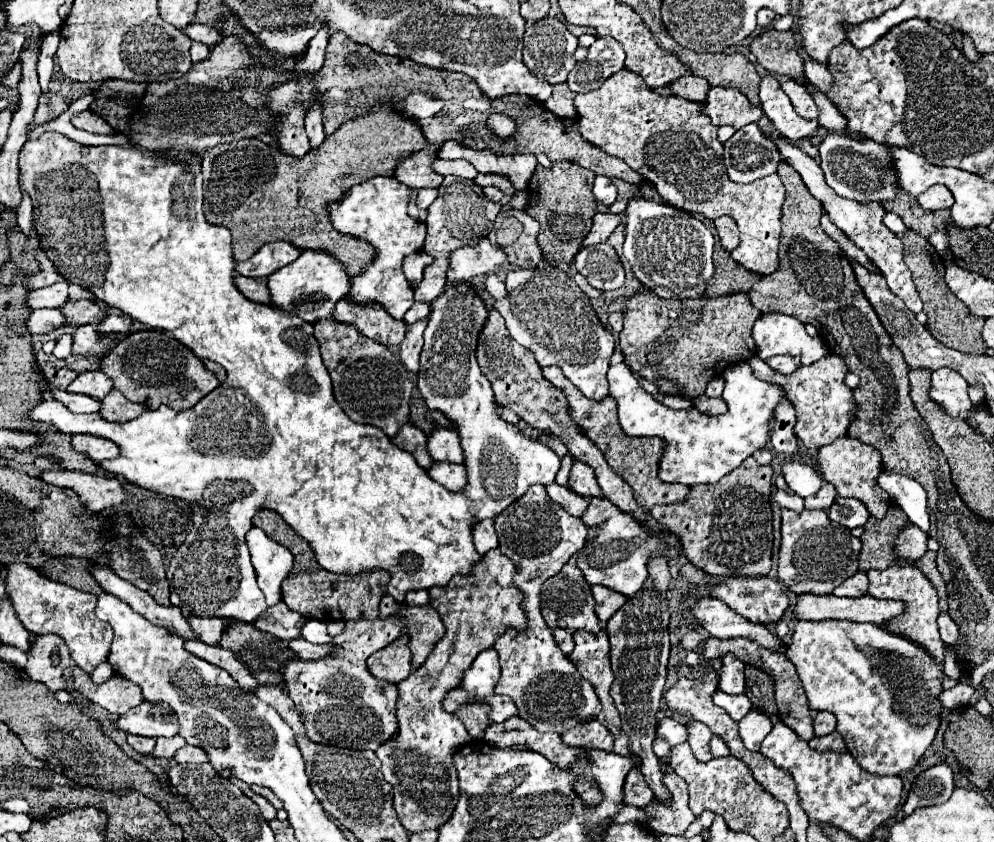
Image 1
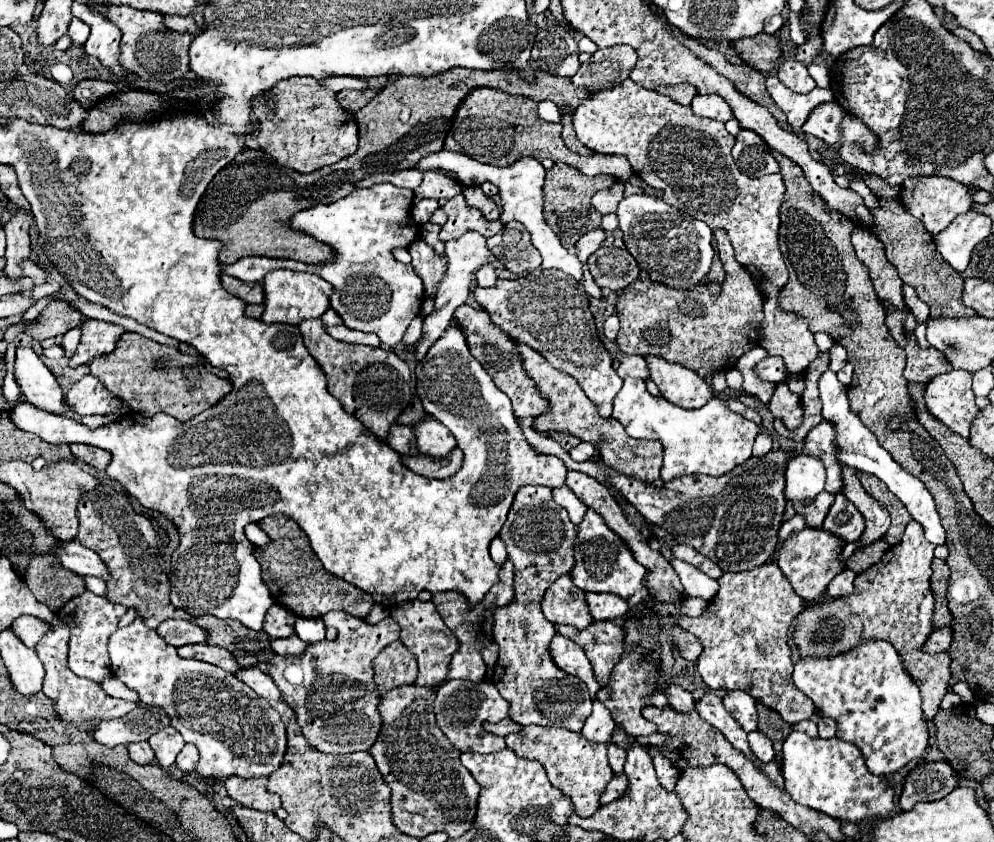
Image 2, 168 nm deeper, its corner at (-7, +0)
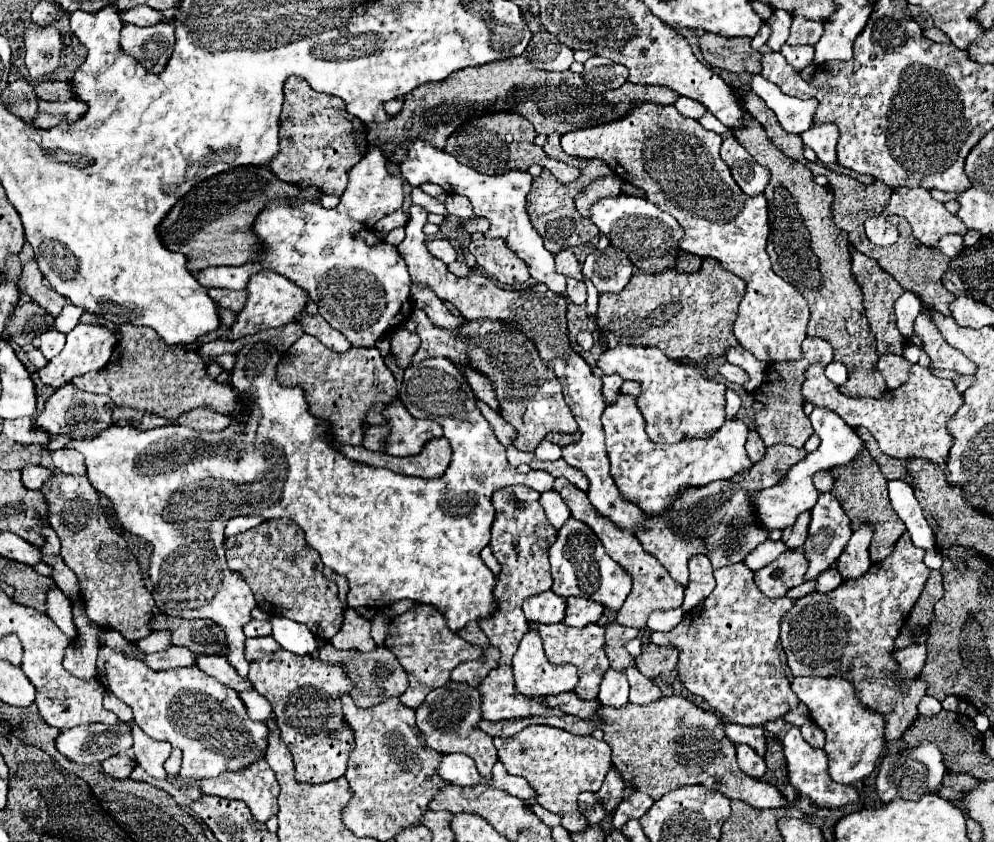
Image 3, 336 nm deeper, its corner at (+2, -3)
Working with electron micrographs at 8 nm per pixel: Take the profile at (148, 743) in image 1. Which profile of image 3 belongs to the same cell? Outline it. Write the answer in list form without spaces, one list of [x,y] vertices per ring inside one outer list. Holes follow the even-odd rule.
[[[124,753],[114,755],[114,757],[106,759],[106,761],[102,761],[100,767],[102,767],[102,773],[112,777],[112,779],[126,779],[130,775],[130,771],[132,771],[130,757],[124,755]]]

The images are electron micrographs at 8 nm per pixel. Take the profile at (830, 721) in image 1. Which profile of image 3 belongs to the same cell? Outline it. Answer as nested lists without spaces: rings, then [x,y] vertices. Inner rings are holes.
[[[806,721],[800,729],[802,729],[802,737],[804,737],[804,741],[808,745],[812,745],[816,749],[822,749],[824,747],[824,731],[816,723]]]

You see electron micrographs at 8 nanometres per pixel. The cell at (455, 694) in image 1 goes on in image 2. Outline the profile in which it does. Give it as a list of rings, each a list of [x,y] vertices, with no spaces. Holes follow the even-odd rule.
[[[449,680],[445,682],[439,690],[437,690],[437,698],[435,698],[435,716],[437,716],[437,724],[443,730],[443,734],[451,740],[451,744],[455,744],[457,750],[461,752],[481,752],[481,754],[489,754],[495,750],[503,750],[505,748],[505,740],[489,734],[483,730],[483,722],[497,723],[505,718],[509,718],[509,706],[507,702],[499,696],[499,690],[491,684],[491,682],[467,682],[467,680]]]

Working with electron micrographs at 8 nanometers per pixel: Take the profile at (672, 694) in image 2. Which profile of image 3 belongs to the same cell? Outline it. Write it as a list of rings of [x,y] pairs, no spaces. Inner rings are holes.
[[[634,665],[626,667],[624,673],[630,681],[630,703],[646,705],[646,703],[658,701],[662,697],[662,691],[656,687],[656,683],[646,679],[644,675],[640,675],[640,671]]]

